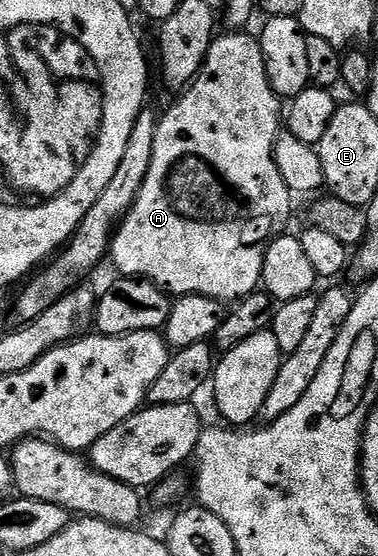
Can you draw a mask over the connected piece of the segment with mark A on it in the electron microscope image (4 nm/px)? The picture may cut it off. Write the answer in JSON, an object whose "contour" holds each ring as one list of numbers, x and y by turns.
{"contour":[[229,30,226,33,226,36,218,35,214,39,193,83,178,95,181,97,165,113,160,113,155,130,155,150,151,154,151,170,147,170,147,178,135,198,132,210,125,215,125,219,118,224,117,231,113,234,108,259,113,260,122,277,149,280,174,297,206,296,222,302,238,302,258,291,266,245,288,229,285,227,288,226,289,215,293,212,294,197,287,182,283,182,283,174,279,174,279,166,275,166,275,142,283,128,283,100,275,94,267,78,261,41,256,35,248,36,248,31,245,30]]}

